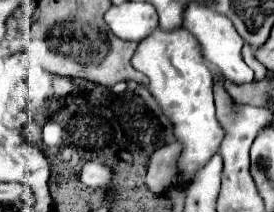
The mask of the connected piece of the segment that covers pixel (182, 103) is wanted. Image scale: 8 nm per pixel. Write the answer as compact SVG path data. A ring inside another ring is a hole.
M155 27L137 47L133 55L133 67L149 77L149 91L161 105L163 113L171 119L177 139L183 143L183 153L179 157L179 173L193 177L217 151L225 129L217 123L215 103L213 103L213 83L211 71L201 55L201 45L189 29L179 27L175 31L161 31Z

